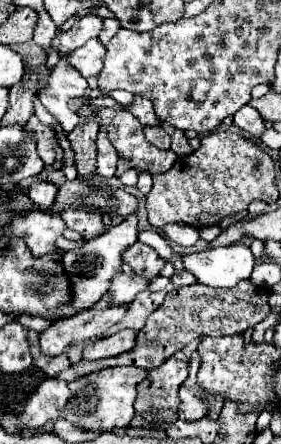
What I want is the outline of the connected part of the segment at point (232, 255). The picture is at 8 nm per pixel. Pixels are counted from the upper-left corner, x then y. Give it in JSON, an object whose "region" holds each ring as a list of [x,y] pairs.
{"region":[[[244,244],[212,248],[206,252],[192,252],[184,258],[184,266],[200,284],[212,288],[232,288],[240,280],[250,278],[256,264],[252,252]]]}

